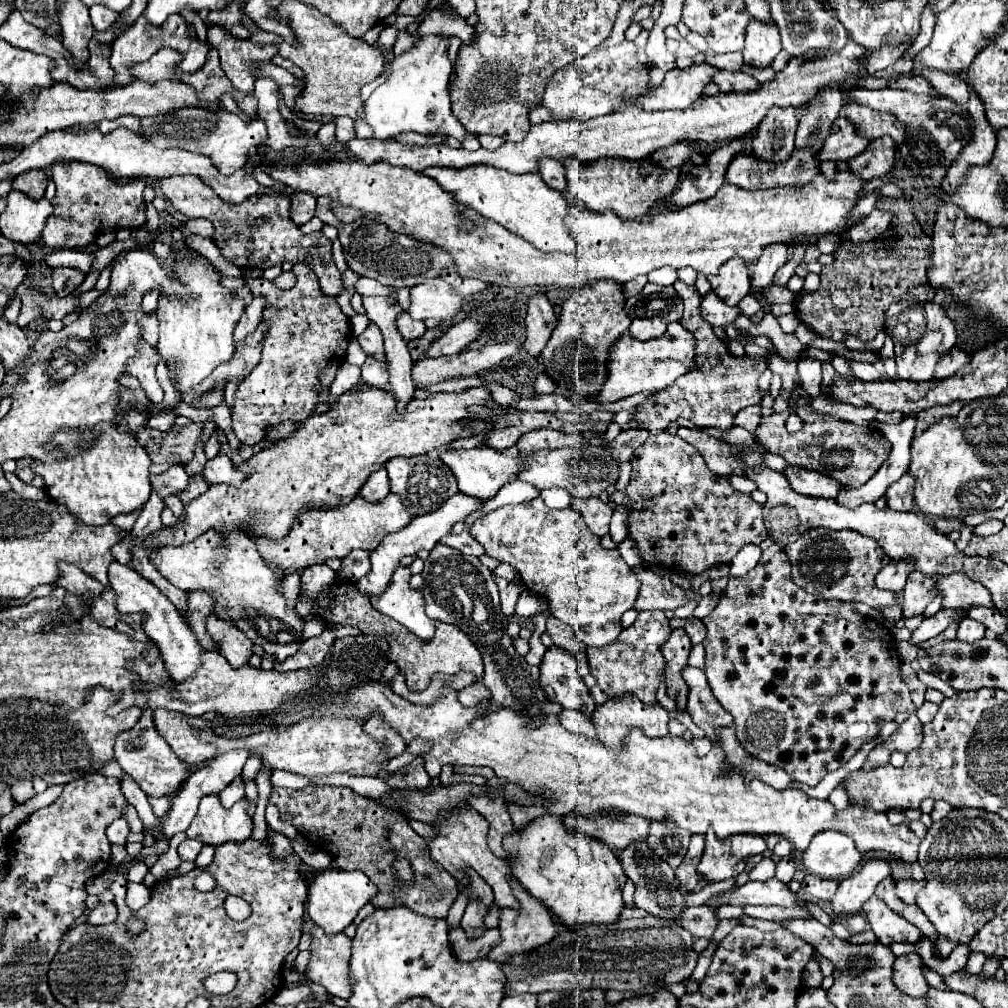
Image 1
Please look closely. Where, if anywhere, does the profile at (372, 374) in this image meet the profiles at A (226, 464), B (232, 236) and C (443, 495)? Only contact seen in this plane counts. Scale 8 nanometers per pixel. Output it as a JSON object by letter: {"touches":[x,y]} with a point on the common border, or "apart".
{"A":"apart","B":"apart","C":"apart"}

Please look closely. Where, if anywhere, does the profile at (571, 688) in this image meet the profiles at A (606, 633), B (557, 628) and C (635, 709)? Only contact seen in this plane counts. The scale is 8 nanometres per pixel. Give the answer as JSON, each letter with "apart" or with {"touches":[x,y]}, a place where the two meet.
{"A":"apart","B":{"touches":[565,650]},"C":{"touches":[594,712]}}

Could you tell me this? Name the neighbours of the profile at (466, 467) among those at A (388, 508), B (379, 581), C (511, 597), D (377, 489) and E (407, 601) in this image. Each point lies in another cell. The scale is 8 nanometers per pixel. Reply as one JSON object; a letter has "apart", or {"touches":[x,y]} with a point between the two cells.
{"A":"apart","B":{"touches":[471,496]},"C":"apart","D":"apart","E":"apart"}

